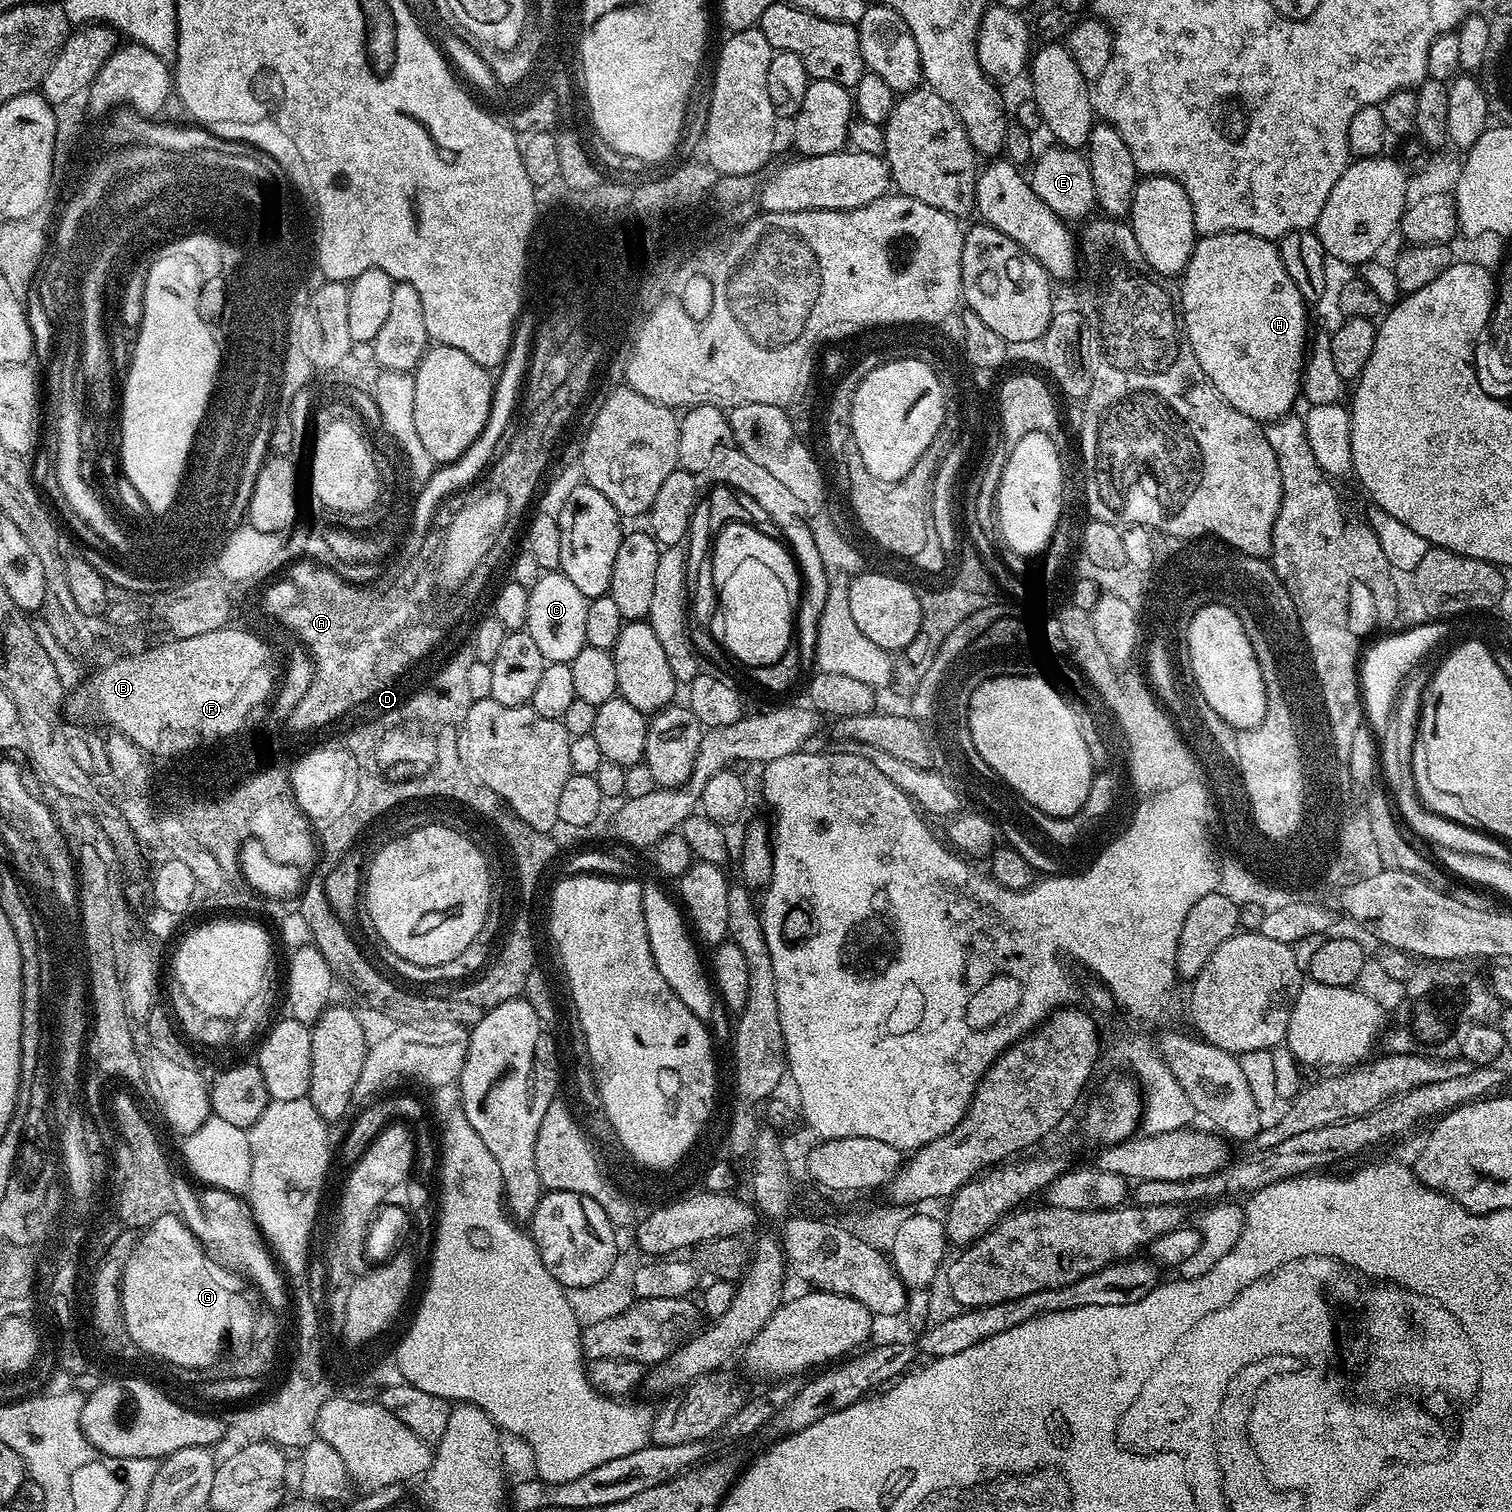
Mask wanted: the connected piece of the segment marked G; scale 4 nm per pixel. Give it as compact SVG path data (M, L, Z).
M179 1215L158 1217L143 1229L142 1235L144 1237L131 1249L130 1260L120 1278L120 1314L125 1332L144 1354L157 1356L170 1366L207 1364L216 1355L225 1325L234 1323L232 1308L237 1300L228 1292L228 1284L220 1279L220 1272L212 1268L213 1257Z

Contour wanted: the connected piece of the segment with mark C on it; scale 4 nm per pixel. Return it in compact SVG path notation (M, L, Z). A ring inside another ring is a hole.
M559 570L537 575L536 585L528 589L528 622L526 630L534 638L538 650L550 664L571 664L578 650L586 647L586 610L589 597L577 590L574 582Z

